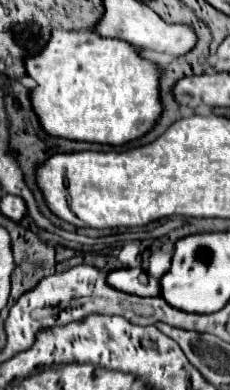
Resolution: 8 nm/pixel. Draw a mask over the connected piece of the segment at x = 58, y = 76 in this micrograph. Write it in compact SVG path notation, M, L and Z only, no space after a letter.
M58 29L46 51L26 59L26 71L38 83L32 91L34 111L54 137L120 147L144 137L162 115L158 65L122 39Z

